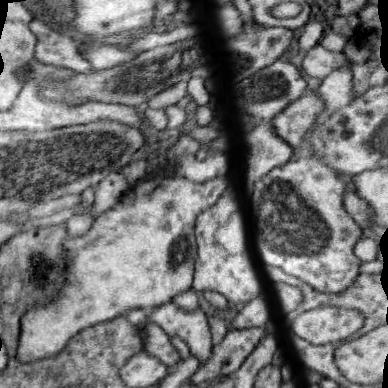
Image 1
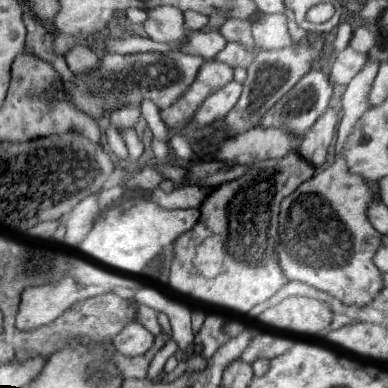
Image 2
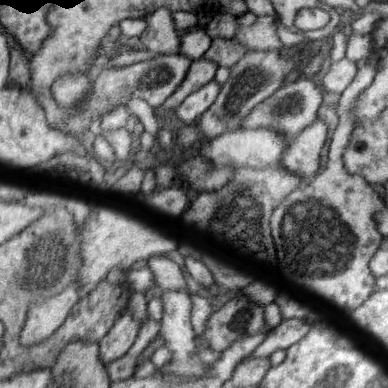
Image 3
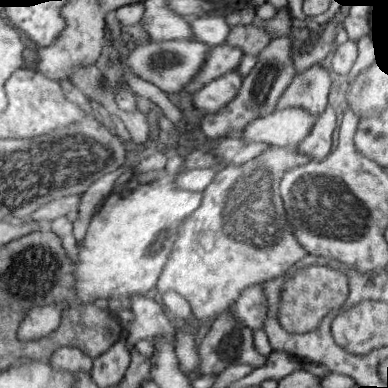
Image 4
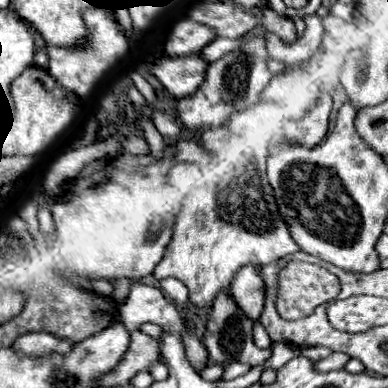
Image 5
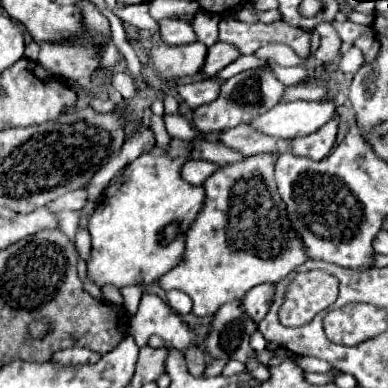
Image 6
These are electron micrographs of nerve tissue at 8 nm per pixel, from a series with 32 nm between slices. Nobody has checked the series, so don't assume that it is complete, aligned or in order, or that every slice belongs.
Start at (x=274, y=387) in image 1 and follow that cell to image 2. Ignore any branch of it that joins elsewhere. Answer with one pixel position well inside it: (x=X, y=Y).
(x=237, y=376)

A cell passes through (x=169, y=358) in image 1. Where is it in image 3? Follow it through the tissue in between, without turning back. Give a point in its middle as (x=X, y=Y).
(x=138, y=303)

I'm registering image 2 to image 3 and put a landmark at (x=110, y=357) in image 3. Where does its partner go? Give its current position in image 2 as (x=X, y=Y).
(x=127, y=354)

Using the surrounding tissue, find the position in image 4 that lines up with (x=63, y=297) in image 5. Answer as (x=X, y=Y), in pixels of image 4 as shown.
(x=86, y=313)

